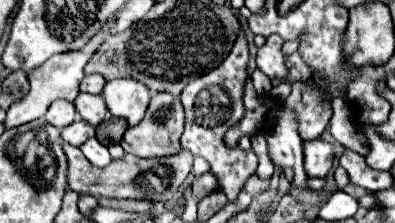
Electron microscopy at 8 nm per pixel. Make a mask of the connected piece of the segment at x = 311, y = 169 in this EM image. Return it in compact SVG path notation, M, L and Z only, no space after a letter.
M305 140L303 142L305 172L311 178L325 178L325 174L333 166L333 158L335 158L335 150L329 142L323 142L323 140Z

